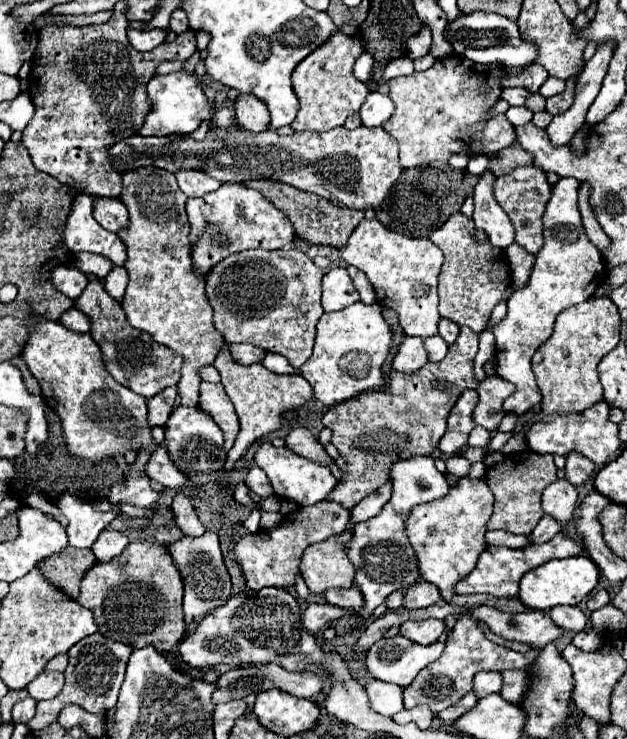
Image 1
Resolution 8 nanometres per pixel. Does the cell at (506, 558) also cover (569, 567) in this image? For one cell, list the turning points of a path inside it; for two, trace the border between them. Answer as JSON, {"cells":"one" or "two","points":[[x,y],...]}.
{"cells":"two","points":[[517,596],[521,578],[529,570],[538,568],[551,560],[583,555]]}

